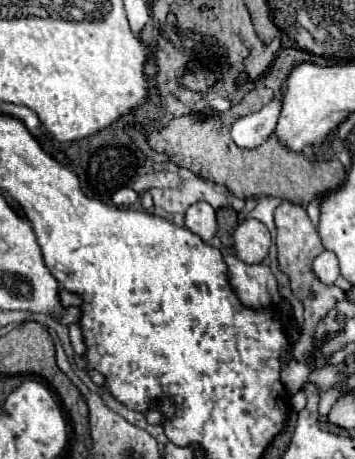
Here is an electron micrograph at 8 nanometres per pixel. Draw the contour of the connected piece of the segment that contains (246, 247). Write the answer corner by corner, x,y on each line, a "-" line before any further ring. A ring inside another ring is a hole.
245,220
233,234
237,258
245,264
259,264
269,252
271,236
263,222
259,220

